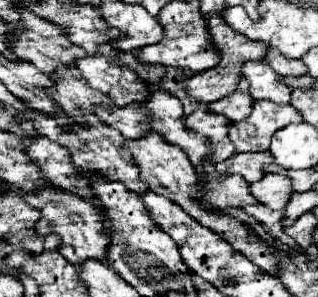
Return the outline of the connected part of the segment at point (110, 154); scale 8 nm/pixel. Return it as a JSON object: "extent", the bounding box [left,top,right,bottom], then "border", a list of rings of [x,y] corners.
{"extent":[24,109,150,195],"border":[[[28,109],[24,113],[26,119],[34,121],[34,125],[38,125],[38,131],[52,139],[52,141],[58,141],[60,145],[66,145],[66,149],[70,149],[72,153],[72,161],[76,167],[80,169],[86,169],[86,171],[96,171],[96,173],[102,173],[102,177],[110,179],[110,181],[122,181],[126,187],[132,189],[132,193],[138,193],[138,195],[146,195],[150,191],[148,183],[144,183],[140,179],[140,171],[134,167],[136,163],[132,161],[132,155],[130,151],[124,153],[124,135],[112,127],[106,127],[102,123],[94,123],[92,125],[86,125],[86,129],[82,129],[82,125],[74,125],[72,129],[62,129],[56,121],[56,117],[48,117],[40,111],[34,111],[34,109]]]}

